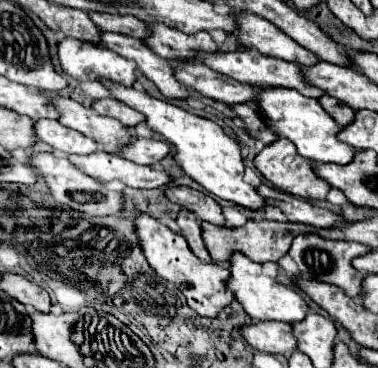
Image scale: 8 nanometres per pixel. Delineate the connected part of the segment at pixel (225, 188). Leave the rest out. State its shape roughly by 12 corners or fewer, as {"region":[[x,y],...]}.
{"region":[[109,83],[147,117],[175,161],[211,195],[251,209],[269,201],[243,179],[241,147],[217,123]]}

